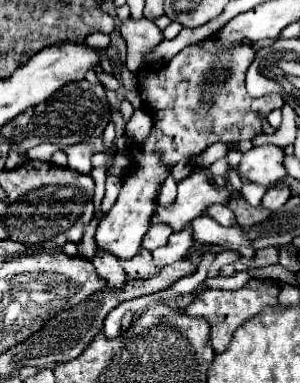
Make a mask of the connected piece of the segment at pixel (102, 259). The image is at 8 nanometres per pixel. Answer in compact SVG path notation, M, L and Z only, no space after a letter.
M97 250L95 256L91 258L91 262L95 264L97 274L99 274L101 278L105 278L111 288L121 288L121 286L123 286L123 282L125 282L125 272L123 272L119 260L113 258L113 254L101 254L101 250Z

